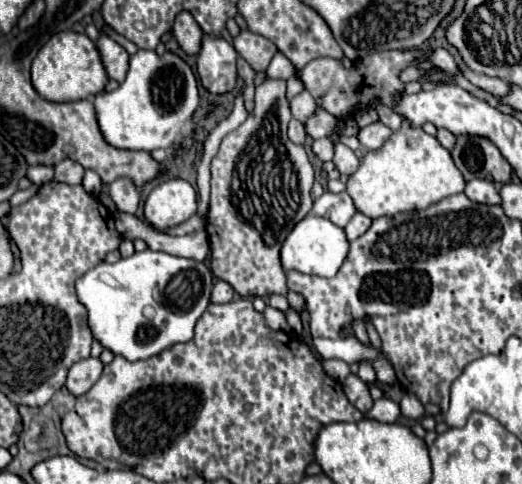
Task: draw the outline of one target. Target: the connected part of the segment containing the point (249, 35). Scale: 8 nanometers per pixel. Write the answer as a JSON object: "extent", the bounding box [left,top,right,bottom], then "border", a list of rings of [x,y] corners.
{"extent":[233,32,277,72],"border":[[[239,32],[233,38],[233,46],[237,52],[241,52],[241,56],[249,62],[249,66],[255,72],[263,72],[269,66],[273,54],[277,52],[277,48],[271,40],[259,36],[259,34],[253,34],[253,32]]]}

